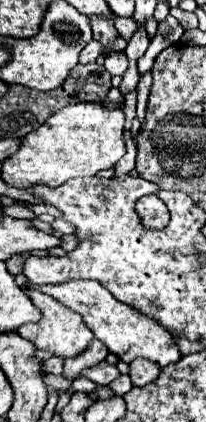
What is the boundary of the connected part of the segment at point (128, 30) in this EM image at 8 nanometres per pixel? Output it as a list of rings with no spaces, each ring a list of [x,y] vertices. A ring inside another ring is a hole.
[[[121,17],[121,21],[115,21],[115,27],[117,27],[119,35],[121,35],[125,41],[129,41],[137,29],[137,22],[133,21],[133,17],[129,17],[129,19]]]

